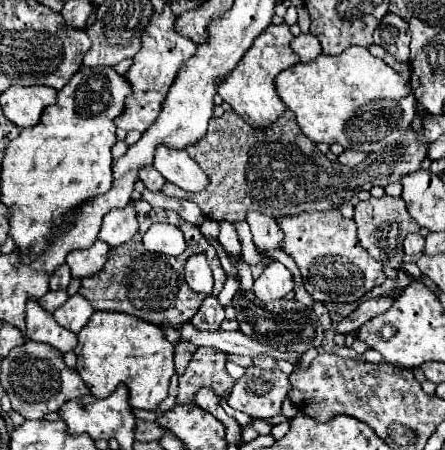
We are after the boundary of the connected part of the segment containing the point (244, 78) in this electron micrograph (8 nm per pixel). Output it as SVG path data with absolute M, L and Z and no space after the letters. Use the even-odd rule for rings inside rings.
M287 23L269 25L265 29L265 35L261 35L261 39L253 43L253 47L243 55L237 67L233 67L233 71L229 71L229 75L217 85L217 93L223 97L223 101L231 105L231 109L253 129L273 125L281 111L285 111L285 103L275 91L275 77L299 61L297 53L289 45L291 41L293 35Z

